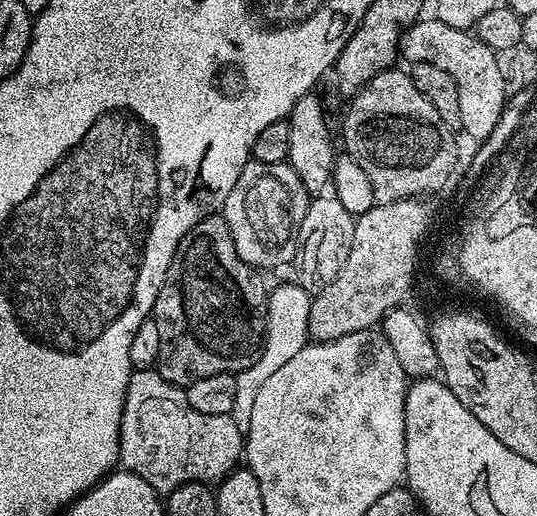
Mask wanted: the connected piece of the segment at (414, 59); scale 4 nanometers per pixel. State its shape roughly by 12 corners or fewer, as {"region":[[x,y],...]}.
{"region":[[419,18],[401,58],[460,89],[461,130],[483,141],[508,96],[477,34]]}

